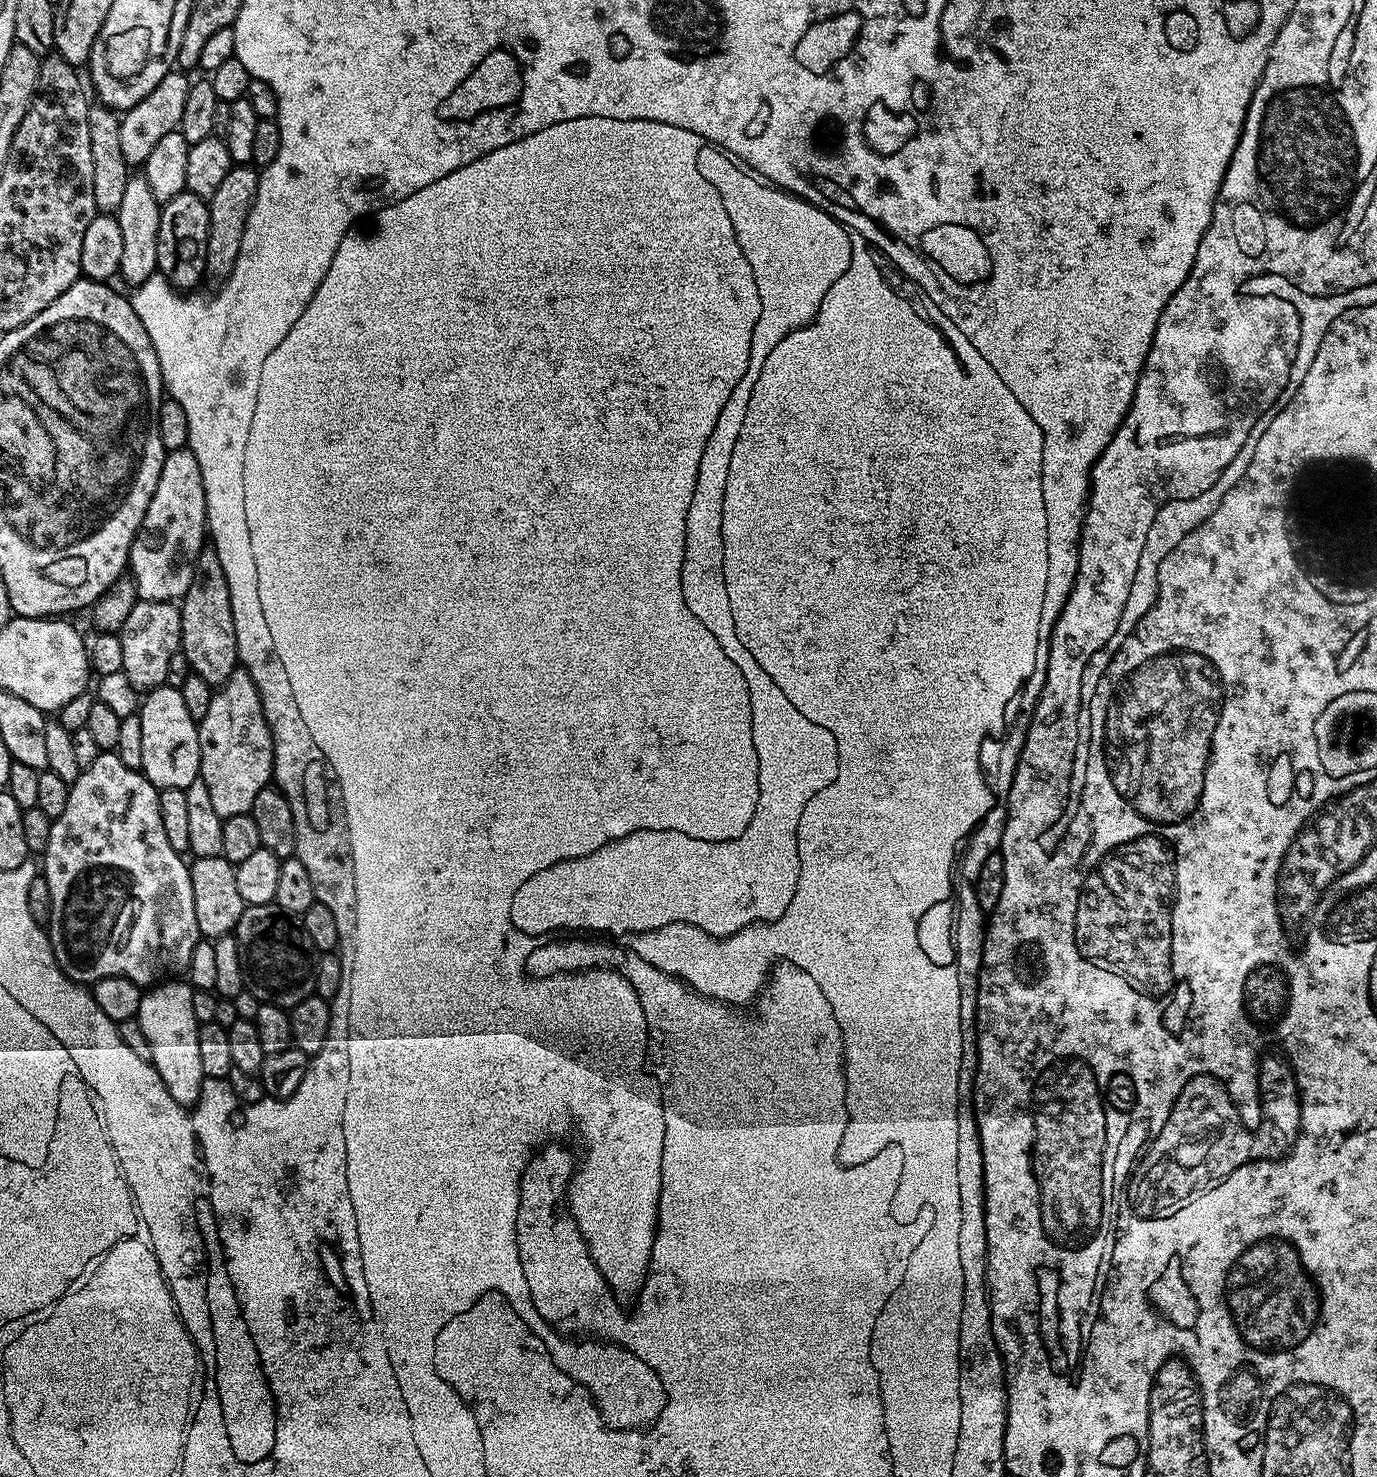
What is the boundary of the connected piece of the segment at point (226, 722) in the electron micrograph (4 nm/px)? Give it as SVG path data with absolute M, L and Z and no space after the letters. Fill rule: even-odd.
M243 666L237 667L224 684L213 691L210 706L206 706L206 718L198 722L198 746L198 778L206 782L215 812L224 820L251 813L258 790L269 787L274 780L274 742L254 678L250 678Z

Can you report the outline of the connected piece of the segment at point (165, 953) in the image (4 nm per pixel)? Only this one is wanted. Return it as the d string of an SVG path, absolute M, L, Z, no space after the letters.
M104 750L90 766L81 771L80 777L70 785L70 798L66 801L66 810L52 822L50 842L42 854L42 875L46 878L46 886L50 886L50 918L46 925L46 939L50 942L52 952L56 956L56 965L70 980L85 986L91 986L98 980L111 976L130 978L130 982L141 986L156 986L165 979L167 972L187 973L188 963L194 954L194 946L201 940L198 930L198 918L194 918L194 890L192 889L192 874L189 865L184 864L185 857L170 846L166 838L166 830L162 827L162 814L158 814L159 791L144 777L143 771L126 766L119 752Z

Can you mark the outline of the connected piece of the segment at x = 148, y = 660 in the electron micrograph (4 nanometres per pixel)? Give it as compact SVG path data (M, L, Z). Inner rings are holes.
M137 599L136 605L130 610L130 618L120 627L120 641L122 642L122 666L126 678L130 678L130 686L134 686L137 692L147 694L154 688L161 687L167 678L167 668L175 652L181 651L180 645L180 609L173 601L150 602Z

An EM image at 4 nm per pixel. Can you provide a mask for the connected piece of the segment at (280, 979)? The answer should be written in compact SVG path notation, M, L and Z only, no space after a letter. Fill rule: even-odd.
M275 903L250 904L238 918L234 935L247 987L263 1003L291 1010L315 993L318 953L306 934L303 919L283 912Z

